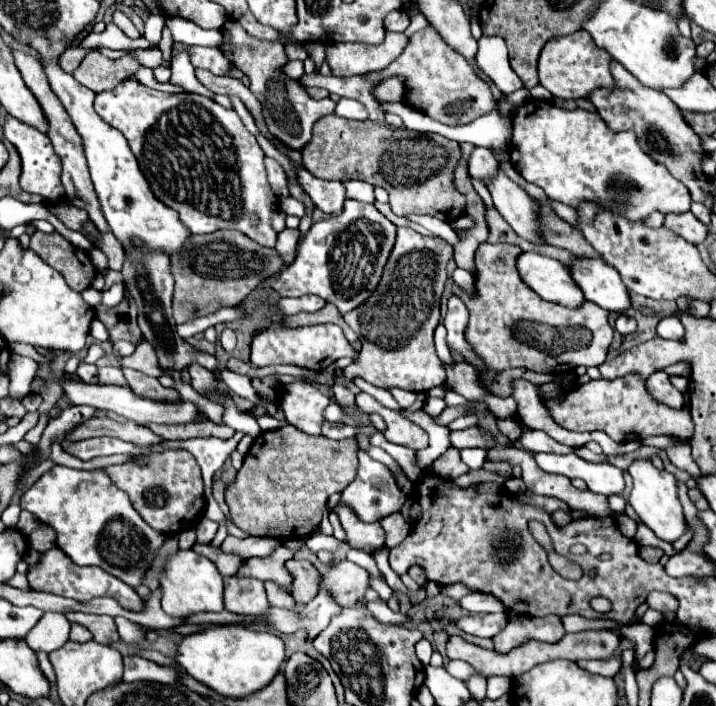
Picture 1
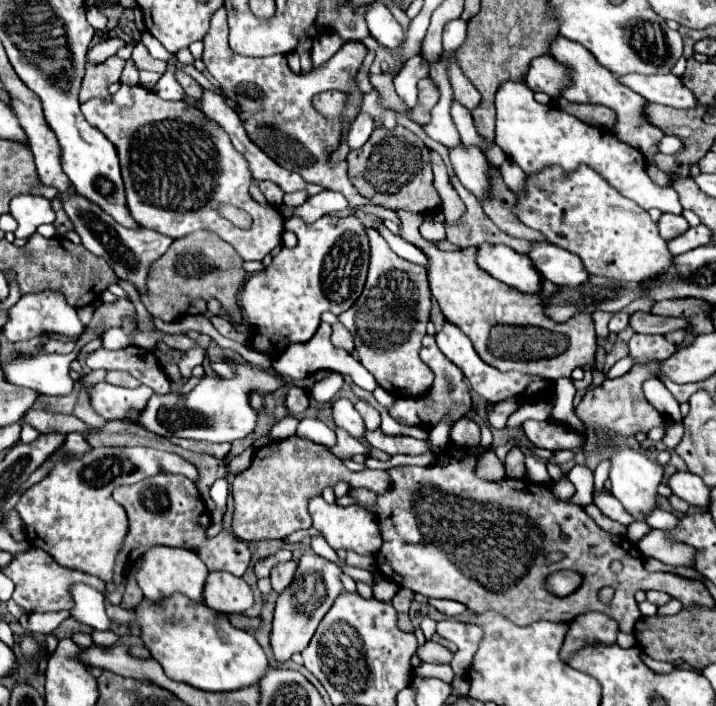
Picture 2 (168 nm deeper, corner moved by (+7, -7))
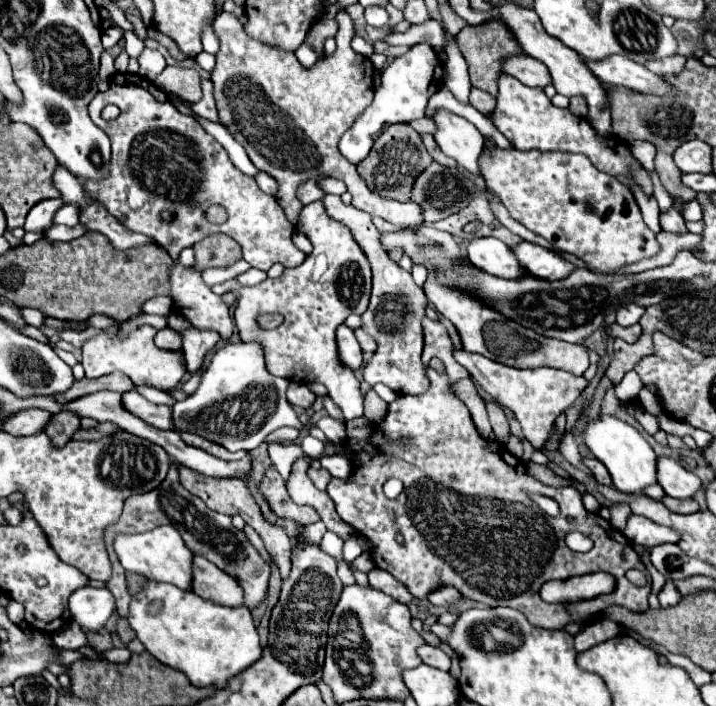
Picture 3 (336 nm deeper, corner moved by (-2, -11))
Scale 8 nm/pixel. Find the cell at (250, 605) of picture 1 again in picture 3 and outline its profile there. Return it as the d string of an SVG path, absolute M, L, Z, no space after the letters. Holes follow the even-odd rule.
M194 555L192 559L192 591L202 599L216 601L220 605L244 605L238 583L200 555Z

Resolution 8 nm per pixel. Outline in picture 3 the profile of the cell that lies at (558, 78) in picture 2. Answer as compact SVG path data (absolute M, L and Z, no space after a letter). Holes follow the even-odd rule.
M512 55L502 63L502 71L516 77L520 83L528 87L546 87L550 83L550 75L546 75L546 67L528 55Z

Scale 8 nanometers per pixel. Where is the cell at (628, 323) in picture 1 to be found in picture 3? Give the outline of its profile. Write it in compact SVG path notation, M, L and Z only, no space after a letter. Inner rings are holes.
M628 303L628 305L624 305L624 307L618 309L616 321L618 321L620 325L628 327L628 325L638 323L638 319L640 319L642 315L644 315L644 307L640 307L638 303Z

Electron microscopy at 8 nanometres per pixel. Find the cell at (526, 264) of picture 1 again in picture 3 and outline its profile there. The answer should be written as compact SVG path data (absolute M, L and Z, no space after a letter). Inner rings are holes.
M494 237L472 239L468 243L468 259L472 265L490 275L498 275L504 279L518 279L518 275L524 275L510 247Z

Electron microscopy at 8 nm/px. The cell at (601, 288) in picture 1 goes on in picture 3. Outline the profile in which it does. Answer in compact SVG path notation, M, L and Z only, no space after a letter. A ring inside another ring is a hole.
M528 241L518 243L518 247L514 245L512 251L522 271L540 279L564 279L574 269L572 263L566 263L566 259L562 259L554 251Z

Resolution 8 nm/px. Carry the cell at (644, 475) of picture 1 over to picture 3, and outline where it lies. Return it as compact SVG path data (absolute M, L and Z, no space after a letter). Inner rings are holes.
M598 415L590 419L582 433L584 445L592 451L592 455L602 461L612 477L612 483L618 491L624 493L642 493L646 485L656 483L656 453L648 445L648 441L628 423L614 415Z

